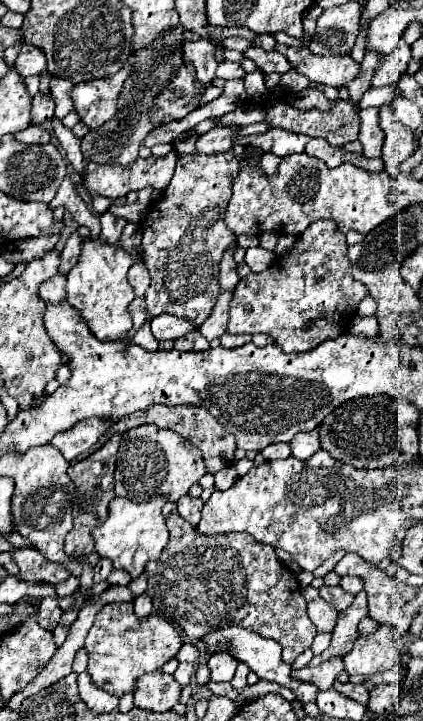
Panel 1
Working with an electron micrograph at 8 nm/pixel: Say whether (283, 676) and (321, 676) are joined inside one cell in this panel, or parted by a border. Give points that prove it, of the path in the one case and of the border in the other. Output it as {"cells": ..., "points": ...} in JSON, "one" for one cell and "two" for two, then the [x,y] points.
{"cells":"two","points":[[292,670],[292,679],[295,679],[299,682],[306,682],[315,685],[318,688],[318,691]]}

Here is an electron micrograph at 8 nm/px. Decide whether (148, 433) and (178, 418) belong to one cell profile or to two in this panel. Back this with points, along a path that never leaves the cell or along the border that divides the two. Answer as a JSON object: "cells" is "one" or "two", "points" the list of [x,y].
{"cells":"two","points":[[143,423],[155,424],[159,428],[172,430],[179,434],[179,436],[187,438],[192,445],[195,445],[202,452],[206,464],[206,473]]}

